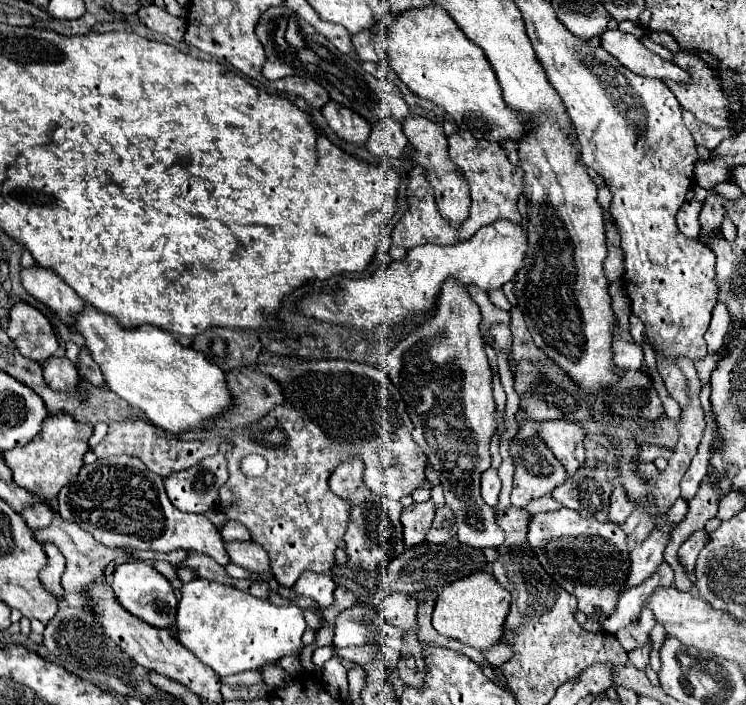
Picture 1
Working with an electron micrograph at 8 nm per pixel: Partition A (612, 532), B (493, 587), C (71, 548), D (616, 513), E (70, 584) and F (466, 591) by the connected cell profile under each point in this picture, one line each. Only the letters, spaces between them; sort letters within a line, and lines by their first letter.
A
B F
C E
D

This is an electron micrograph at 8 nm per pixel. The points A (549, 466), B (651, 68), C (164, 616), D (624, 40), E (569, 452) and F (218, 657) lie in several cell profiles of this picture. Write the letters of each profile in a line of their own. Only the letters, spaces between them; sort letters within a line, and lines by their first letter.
A
B D
C
E
F

